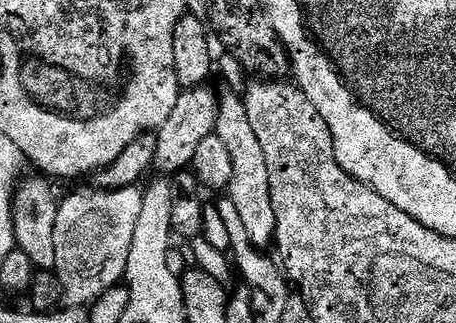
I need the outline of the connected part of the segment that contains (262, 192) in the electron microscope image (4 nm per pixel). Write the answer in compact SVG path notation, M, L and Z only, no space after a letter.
M239 112L235 126L231 122L220 121L217 133L221 140L225 140L229 156L233 156L233 174L229 187L233 208L237 208L249 240L260 248L270 247L275 237L275 213L269 188L269 168L265 168L265 156L261 152L261 144L257 144L257 132L253 132L246 113Z

